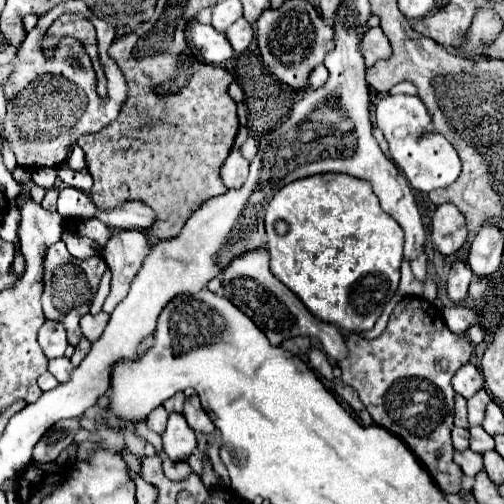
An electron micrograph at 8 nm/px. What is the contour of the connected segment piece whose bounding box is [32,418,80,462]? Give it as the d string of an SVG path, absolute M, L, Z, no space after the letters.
M76 418L56 422L34 446L32 460L34 462L54 462L60 456L60 452L72 444L78 428L80 424Z

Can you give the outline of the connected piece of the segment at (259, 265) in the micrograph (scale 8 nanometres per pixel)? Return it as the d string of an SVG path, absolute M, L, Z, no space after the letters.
M266 248L246 252L244 256L232 260L232 264L224 270L224 296L254 320L254 324L266 334L272 346L280 346L282 340L308 334L316 336L322 342L330 358L340 360L346 356L346 344L340 330L334 324L314 318L294 296L294 292L290 292L282 282L278 282L278 278L274 278L270 272L270 258Z

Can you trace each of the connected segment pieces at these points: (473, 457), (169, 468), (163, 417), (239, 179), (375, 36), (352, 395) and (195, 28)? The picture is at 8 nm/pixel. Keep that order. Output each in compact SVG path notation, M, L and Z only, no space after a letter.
M470 448L456 450L454 452L454 462L462 468L462 472L466 476L476 476L482 470L482 456L474 454Z
M164 458L162 466L164 466L166 478L170 478L170 480L184 480L190 474L188 462L172 462L170 458Z
M158 406L150 412L150 416L146 418L146 424L150 430L162 434L166 430L166 420L168 420L168 412L164 410L164 406Z
M240 148L232 150L230 156L226 158L224 166L222 166L222 180L228 188L238 188L246 182L248 178L248 168L250 168L250 162L242 156Z
M378 26L378 28L370 28L366 34L364 34L364 40L362 40L362 54L364 54L364 60L366 60L366 66L370 68L374 62L382 60L382 58L388 58L390 56L390 42L384 34L384 30Z
M336 382L336 384L334 384L334 392L336 392L342 400L346 400L356 412L360 412L360 410L364 408L364 404L360 402L360 398L358 398L358 394L356 394L354 388L350 388L350 386L342 384L342 382Z
M196 20L188 22L188 38L200 58L208 64L220 64L228 58L232 58L232 46L228 38L220 32L216 32L212 26L200 24Z

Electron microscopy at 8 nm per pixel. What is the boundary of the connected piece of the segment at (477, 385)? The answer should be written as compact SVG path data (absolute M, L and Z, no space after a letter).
M464 364L452 378L452 386L454 390L464 396L470 398L474 392L478 392L480 388L484 388L484 378L480 374L480 370L474 364Z

